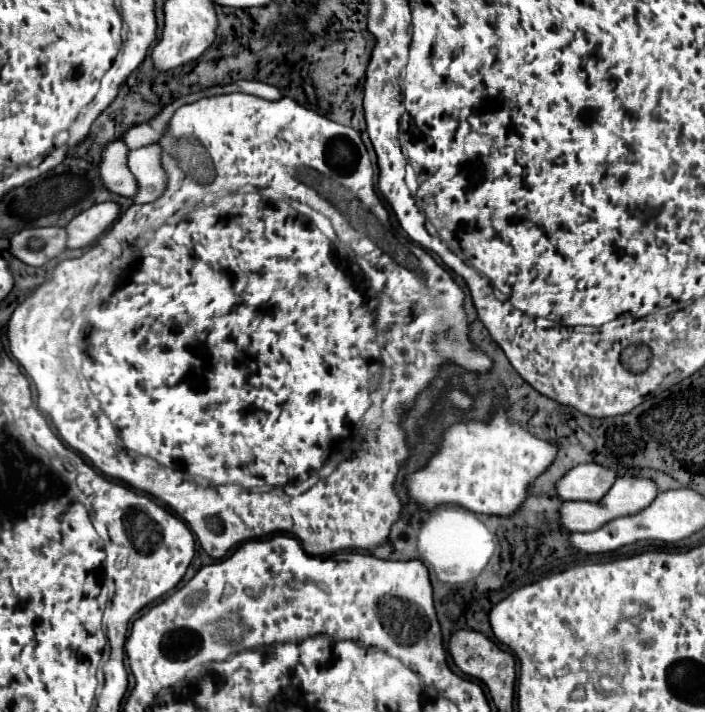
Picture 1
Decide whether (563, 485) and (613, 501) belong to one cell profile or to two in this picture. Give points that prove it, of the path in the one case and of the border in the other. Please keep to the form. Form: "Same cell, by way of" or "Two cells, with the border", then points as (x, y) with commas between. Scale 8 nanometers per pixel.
Two cells, with the border (564, 501), (590, 501), (591, 503), (601, 501), (601, 499), (605, 497), (605, 495), (611, 490), (611, 487), (613, 487), (614, 482), (618, 478)

